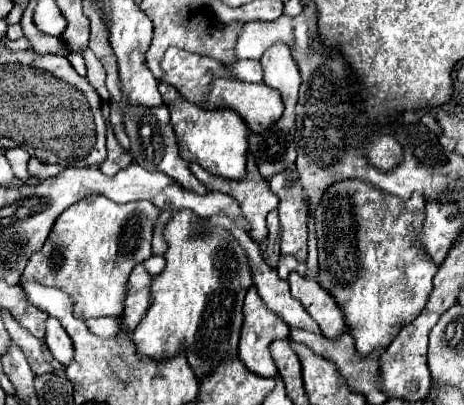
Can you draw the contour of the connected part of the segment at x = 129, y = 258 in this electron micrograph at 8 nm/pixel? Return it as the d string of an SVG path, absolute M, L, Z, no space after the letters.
M99 195L99 197L87 197L83 201L77 201L75 205L71 205L67 211L59 215L43 249L29 259L23 271L23 279L65 291L73 301L73 315L79 317L81 321L87 321L91 317L119 317L119 313L123 311L125 287L131 269L153 255L151 239L159 213L161 209L147 199L119 205Z

